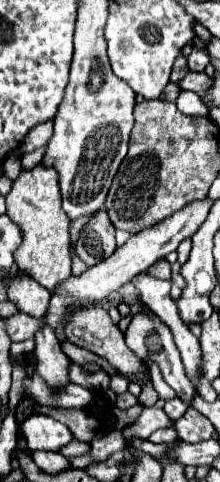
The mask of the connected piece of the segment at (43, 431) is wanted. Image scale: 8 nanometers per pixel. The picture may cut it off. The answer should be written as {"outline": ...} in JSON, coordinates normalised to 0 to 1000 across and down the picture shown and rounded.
{"outline":[[[132,861],[105,878],[86,878],[86,886],[86,902],[123,911],[132,936],[259,936],[332,911],[305,882],[214,861]]]}

